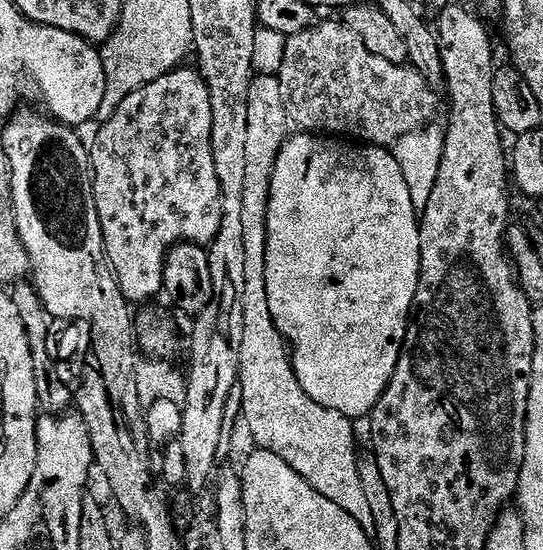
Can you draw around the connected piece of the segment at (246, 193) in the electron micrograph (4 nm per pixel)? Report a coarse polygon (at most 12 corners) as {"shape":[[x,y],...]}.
{"shape":[[255,31],[243,183],[243,424],[374,532],[354,422],[299,383],[267,303],[291,122],[287,38]]}

